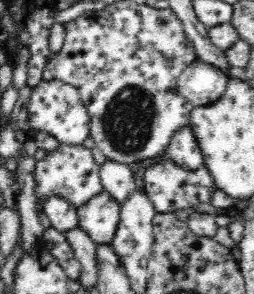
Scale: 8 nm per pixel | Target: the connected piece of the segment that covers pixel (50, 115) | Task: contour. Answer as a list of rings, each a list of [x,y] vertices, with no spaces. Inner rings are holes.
[[[53,80],[41,81],[33,87],[30,101],[28,101],[30,129],[36,128],[53,135],[60,144],[69,146],[82,145],[89,136],[89,121],[86,106],[75,87],[68,83]]]

